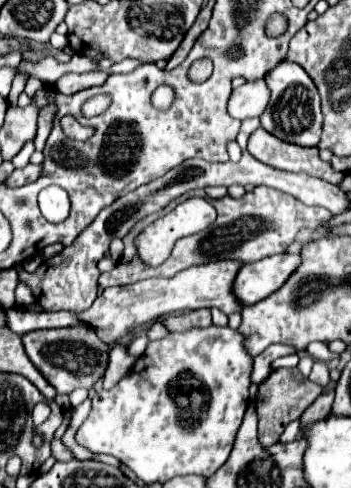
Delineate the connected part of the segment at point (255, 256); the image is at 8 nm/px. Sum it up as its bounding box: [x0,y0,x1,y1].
[98,187,332,289]

